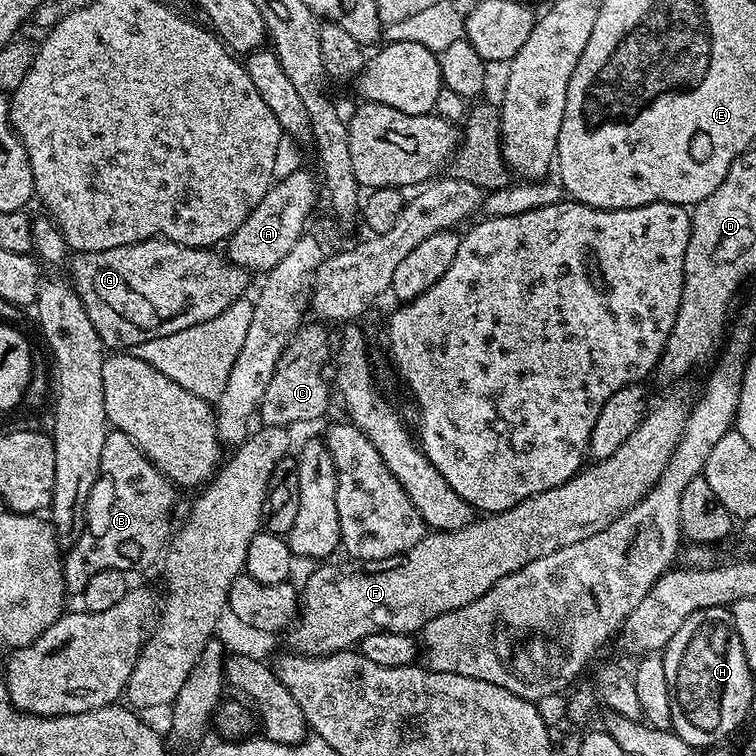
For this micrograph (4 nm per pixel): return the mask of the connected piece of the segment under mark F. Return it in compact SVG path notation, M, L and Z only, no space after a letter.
M672 396L669 400L662 401L653 412L651 409L645 415L642 423L634 430L634 434L630 434L626 438L626 442L622 442L622 446L618 446L618 450L614 450L614 454L610 458L589 463L583 470L571 476L562 486L554 486L554 490L542 490L542 494L534 494L506 510L481 515L479 518L473 519L472 523L466 525L465 528L454 528L451 532L429 531L409 552L393 556L391 560L358 560L347 562L348 564L324 562L319 566L313 567L316 569L309 574L304 588L302 584L302 611L290 628L292 644L296 647L293 649L305 656L319 656L323 658L330 655L331 652L342 652L351 649L353 646L359 645L360 640L366 638L367 635L374 634L375 632L419 633L434 617L441 616L447 612L453 612L470 602L474 602L478 598L482 598L482 594L486 594L486 590L490 590L502 578L522 570L522 566L530 566L530 562L538 562L538 558L546 558L546 554L554 554L554 550L562 550L562 546L574 546L574 542L582 542L582 538L590 538L590 534L598 534L602 530L606 530L606 526L610 526L610 522L622 518L622 514L626 514L635 506L658 482L658 478L662 478L662 472L666 470L666 464L670 462L670 456L674 454L680 442L680 436L683 434L684 427L688 422L689 411L689 405L687 403L684 405L682 397Z

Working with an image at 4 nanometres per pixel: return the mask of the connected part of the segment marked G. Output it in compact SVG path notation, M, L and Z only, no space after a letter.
M163 238L118 246L114 250L77 252L70 260L70 280L79 292L82 306L86 306L86 314L90 314L90 322L94 322L94 330L98 330L105 349L132 350L140 343L166 338L187 327L214 319L245 295L249 273L232 263L227 255L220 253L219 256L216 252L219 251L212 248L191 248Z

